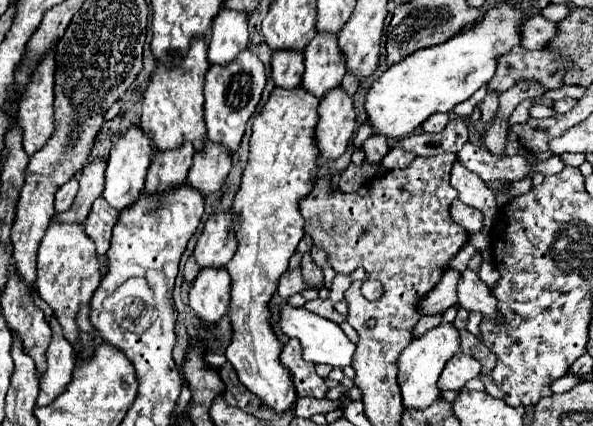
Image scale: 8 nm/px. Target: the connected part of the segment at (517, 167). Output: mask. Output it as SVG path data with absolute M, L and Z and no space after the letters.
M462 147L456 157L460 159L460 163L466 165L466 169L478 173L484 181L520 181L536 173L542 173L546 177L558 173L564 167L560 155L552 155L546 161L538 161L538 163L530 163L522 155L504 157L500 161L494 159L490 151L482 151L480 147Z

